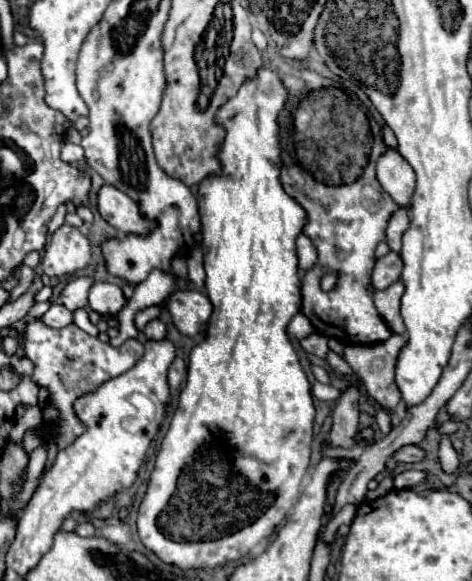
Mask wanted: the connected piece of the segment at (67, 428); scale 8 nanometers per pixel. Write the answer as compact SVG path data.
M39 319L25 327L23 349L25 355L35 363L33 381L41 387L49 387L51 399L59 409L59 417L53 423L45 425L45 429L51 431L59 447L67 447L69 443L73 443L75 437L79 437L79 433L85 431L85 423L77 417L73 403L79 397L97 391L97 385L103 385L105 381L123 375L143 357L143 345L137 339L129 339L121 347L111 347L99 341L99 337L87 335L73 323L63 329L51 329Z

